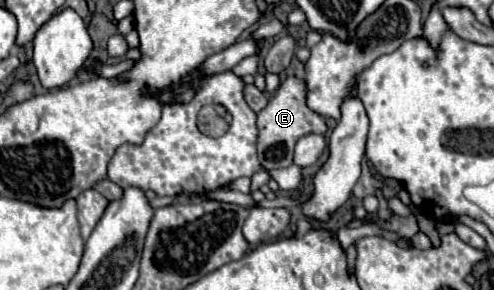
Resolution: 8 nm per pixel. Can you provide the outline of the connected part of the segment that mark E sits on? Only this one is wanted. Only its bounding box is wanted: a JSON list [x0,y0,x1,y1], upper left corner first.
[256,77,326,171]

